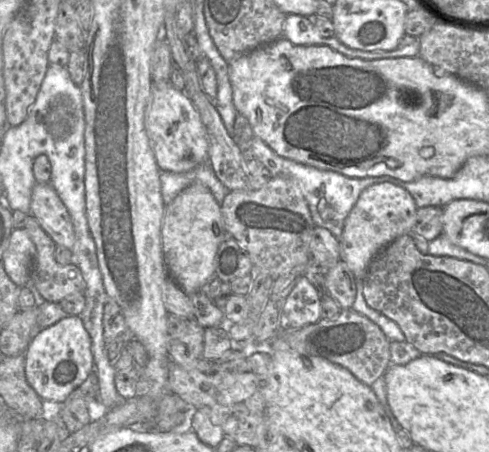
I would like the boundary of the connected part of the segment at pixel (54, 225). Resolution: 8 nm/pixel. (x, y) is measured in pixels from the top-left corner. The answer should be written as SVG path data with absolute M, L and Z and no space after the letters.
M50 183L34 185L30 214L56 245L73 249L75 234L71 217Z

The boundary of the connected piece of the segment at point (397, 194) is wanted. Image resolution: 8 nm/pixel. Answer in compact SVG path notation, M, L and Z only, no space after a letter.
M382 182L362 191L344 222L340 241L340 259L346 262L355 279L363 280L373 258L398 237L410 234L415 223L417 205L403 187Z

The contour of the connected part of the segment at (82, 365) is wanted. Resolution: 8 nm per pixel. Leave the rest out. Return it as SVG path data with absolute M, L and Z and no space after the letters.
M67 315L41 329L25 351L25 376L42 400L63 403L80 386L93 369L92 341L80 316Z

